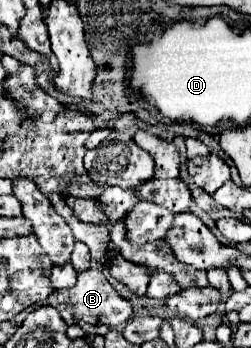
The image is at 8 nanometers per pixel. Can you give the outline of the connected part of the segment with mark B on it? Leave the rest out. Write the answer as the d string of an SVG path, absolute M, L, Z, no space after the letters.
M89 269L79 273L75 287L69 289L69 301L67 299L63 299L63 303L57 301L57 307L63 315L63 321L67 321L67 325L87 321L87 323L107 323L109 327L119 327L125 325L133 315L131 303L111 287L111 283L105 279L101 269Z

